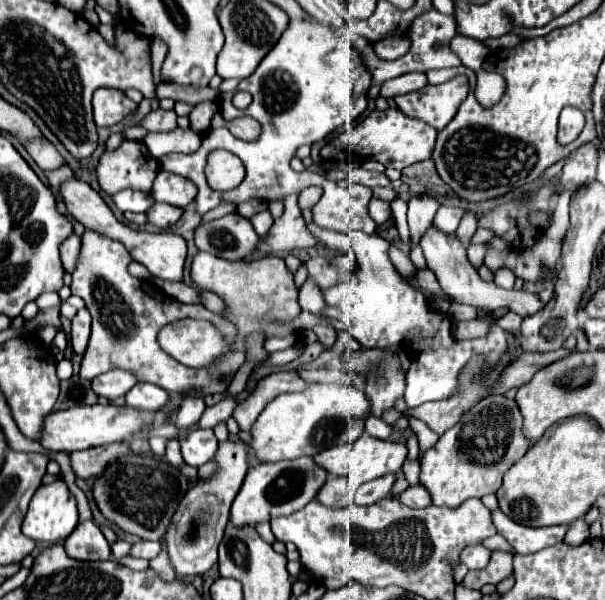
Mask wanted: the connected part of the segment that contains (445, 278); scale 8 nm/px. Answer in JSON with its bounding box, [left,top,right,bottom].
[419,225,545,317]

